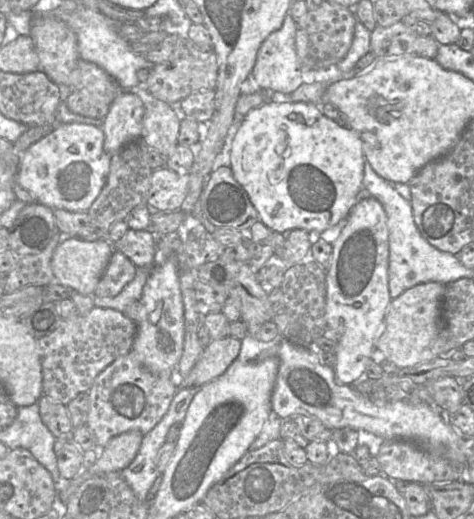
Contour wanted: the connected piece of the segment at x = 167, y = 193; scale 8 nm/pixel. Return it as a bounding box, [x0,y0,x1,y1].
[147,167,188,212]

